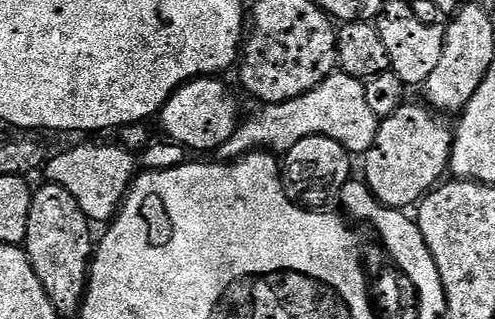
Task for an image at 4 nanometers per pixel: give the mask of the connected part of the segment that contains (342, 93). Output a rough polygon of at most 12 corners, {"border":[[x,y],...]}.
{"border":[[338,70],[321,86],[244,119],[220,161],[285,154],[301,138],[373,146],[380,117],[364,81]]}

